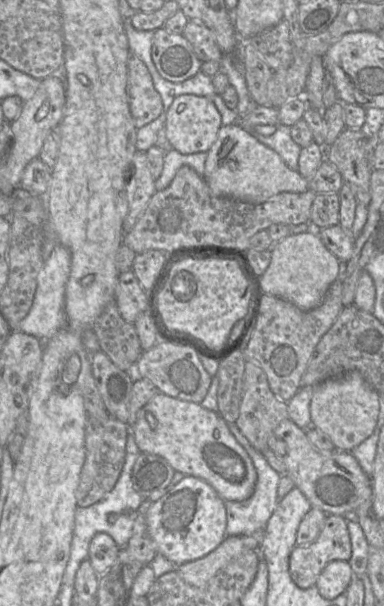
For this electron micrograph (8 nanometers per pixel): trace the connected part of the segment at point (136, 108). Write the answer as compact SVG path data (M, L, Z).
M134 53L127 60L126 93L129 109L137 129L155 120L162 112L162 99L156 91L146 65Z

